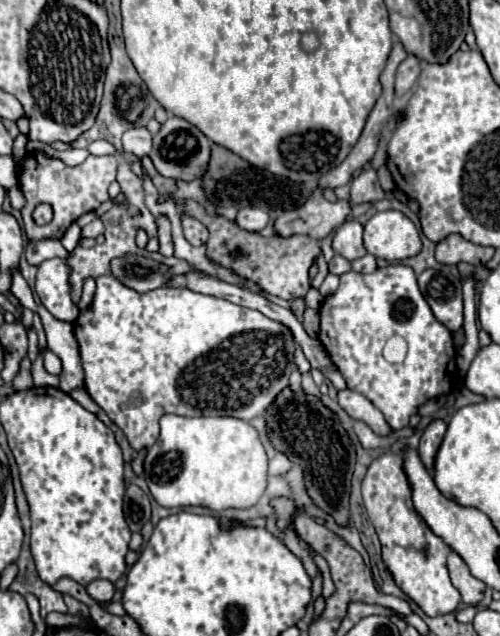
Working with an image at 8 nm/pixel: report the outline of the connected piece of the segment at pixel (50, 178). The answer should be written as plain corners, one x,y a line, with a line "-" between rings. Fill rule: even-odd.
30,151
20,161
20,171
18,171
18,185
20,185
24,199
26,199
26,205
22,209
22,221
24,221
24,233
26,233
28,241
62,239
66,229
80,215
94,211
104,201
110,201
108,185
116,179
116,169
118,169
118,159
114,155
106,155
106,157
88,155
84,163
70,167
62,159
48,157
42,151
-
38,203
50,203
54,209
52,223
44,225
44,227
38,227
32,219
32,211

